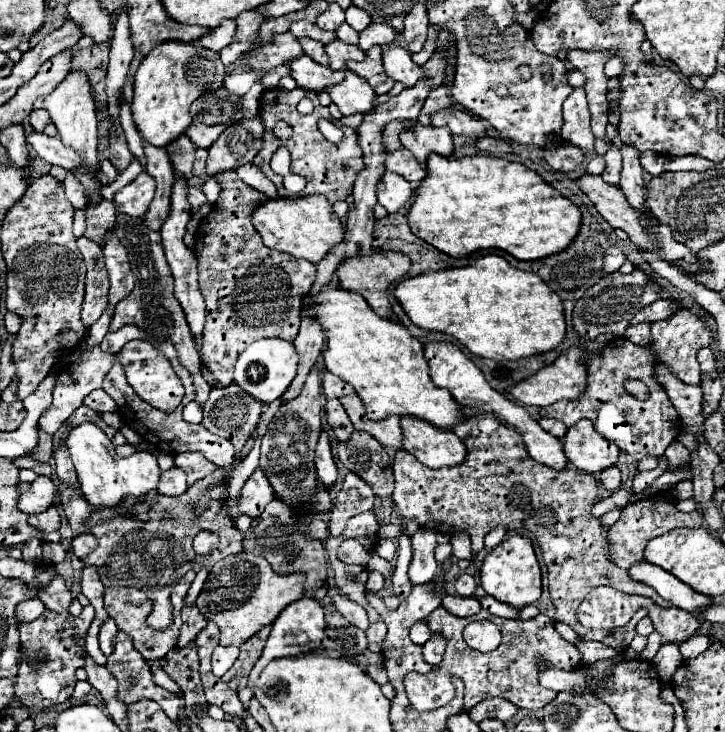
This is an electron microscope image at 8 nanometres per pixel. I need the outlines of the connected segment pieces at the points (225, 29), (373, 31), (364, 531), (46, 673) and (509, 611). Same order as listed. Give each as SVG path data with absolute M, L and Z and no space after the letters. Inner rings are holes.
M227 19L227 21L223 21L219 27L215 27L209 35L205 35L203 39L193 41L193 43L195 43L195 45L199 43L199 45L209 47L209 49L213 49L213 51L221 51L223 47L227 47L227 45L231 43L231 39L233 39L233 35L235 35L235 29L237 29L235 19Z
M371 23L365 31L361 31L357 45L363 51L369 51L373 45L393 45L395 39L397 39L397 31L387 23Z
M361 513L361 515L355 515L355 517L347 523L343 535L347 535L347 539L349 539L349 537L351 537L351 539L357 539L357 541L363 543L367 549L371 549L371 547L375 547L375 533L377 533L377 529L379 529L379 521L377 521L375 513L367 513L367 515Z
M87 605L79 617L71 619L63 615L55 615L53 611L45 609L39 619L31 623L19 623L21 633L21 663L15 681L15 695L21 703L29 709L45 709L67 701L73 693L77 683L75 669L83 667L81 653L83 653L83 639L93 621L93 607Z
M481 595L481 597L479 597L479 603L481 603L489 613L493 613L493 615L497 615L497 617L517 619L519 609L515 609L515 607L511 607L511 605L507 605L507 603L501 603L501 601L497 601L495 597L491 597L491 595Z

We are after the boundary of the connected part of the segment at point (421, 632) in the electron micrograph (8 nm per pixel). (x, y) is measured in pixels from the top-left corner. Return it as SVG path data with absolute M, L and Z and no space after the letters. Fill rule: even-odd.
M417 621L417 623L411 627L411 639L413 639L415 643L423 645L423 643L425 643L429 637L431 637L431 631L429 631L427 623L423 623L423 621Z

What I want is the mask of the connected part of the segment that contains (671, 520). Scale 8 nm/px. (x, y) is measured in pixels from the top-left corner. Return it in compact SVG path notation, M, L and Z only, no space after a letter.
M667 493L649 495L641 501L635 501L635 503L623 507L623 513L621 513L619 521L613 527L609 527L609 543L611 543L609 555L611 555L611 561L617 567L633 567L635 563L645 561L643 549L645 549L649 539L659 537L659 535L675 529L675 527L701 527L701 525L703 525L703 515L701 513L681 513L675 507L675 503L669 499Z

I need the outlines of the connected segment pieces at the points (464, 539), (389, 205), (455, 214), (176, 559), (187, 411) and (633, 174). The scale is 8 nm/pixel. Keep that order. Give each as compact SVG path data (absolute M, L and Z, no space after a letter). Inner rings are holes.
M457 533L451 537L451 547L453 547L453 557L457 559L469 559L473 561L475 555L471 551L471 543L469 543L469 535L467 533Z
M385 171L377 185L377 199L389 213L397 213L403 205L407 205L411 195L413 187L409 185L409 181L391 171Z
M435 153L427 159L427 177L417 187L417 197L407 217L415 235L451 257L467 257L481 249L503 249L521 261L535 261L565 251L575 241L575 235L579 235L579 223L583 223L579 207L523 163L491 155L455 159Z
M217 467L211 475L207 475L205 479L199 479L195 485L191 485L179 497L163 497L157 491L147 493L145 499L129 499L127 497L127 499L123 499L123 503L119 507L113 507L117 511L115 517L89 529L97 537L99 547L91 555L81 559L83 565L95 565L99 569L99 577L105 587L125 585L125 587L143 589L143 593L153 602L152 613L146 620L146 624L151 629L163 631L173 623L170 593L174 585L171 583L177 583L181 579L181 575L185 575L189 569L193 569L193 571L207 569L209 571L223 557L243 551L243 545L241 545L243 533L233 525L231 519L225 519L225 515L221 513L223 501L215 501L209 497L209 489L221 483L221 473L223 473L223 467ZM139 503L151 505L149 523L137 521L133 515L129 515L125 511ZM163 511L169 513L167 519L161 519ZM201 529L213 529L213 531L221 533L221 541L219 541L217 549L207 557L197 555L191 545L195 533Z
M195 401L187 403L183 409L183 418L190 423L202 423L203 421L203 406Z
M623 143L621 145L621 157L623 157L623 169L621 169L621 191L629 199L629 203L639 209L647 211L645 207L645 185L643 185L643 167L639 163L639 151L635 147Z

